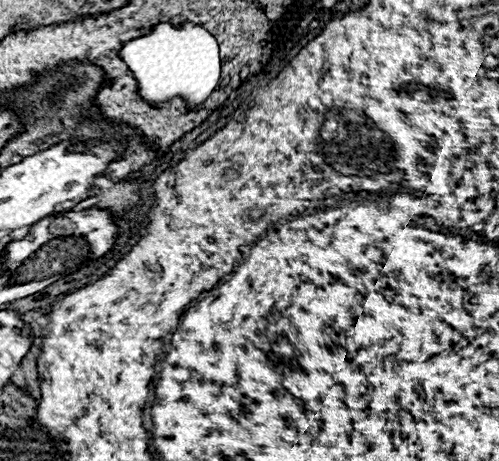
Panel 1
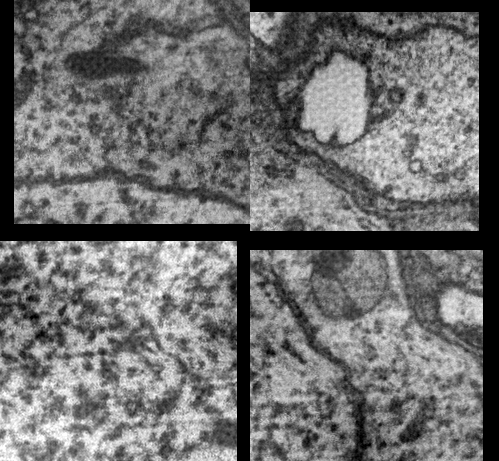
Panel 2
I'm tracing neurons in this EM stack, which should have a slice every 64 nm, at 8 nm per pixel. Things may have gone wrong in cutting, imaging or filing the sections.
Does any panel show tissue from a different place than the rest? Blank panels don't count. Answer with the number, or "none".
none

